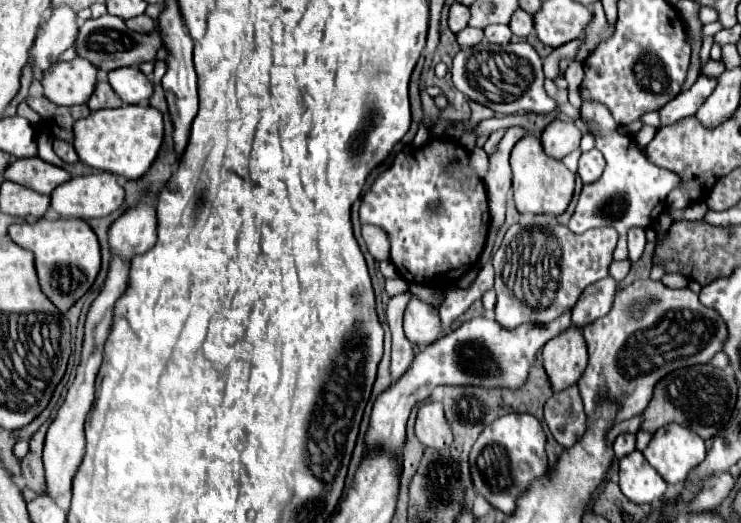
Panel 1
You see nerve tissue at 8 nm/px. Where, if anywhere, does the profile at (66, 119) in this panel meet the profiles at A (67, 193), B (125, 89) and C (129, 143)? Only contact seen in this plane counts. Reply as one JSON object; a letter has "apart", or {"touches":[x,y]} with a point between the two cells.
{"A":"apart","B":"apart","C":{"touches":[74,122]}}

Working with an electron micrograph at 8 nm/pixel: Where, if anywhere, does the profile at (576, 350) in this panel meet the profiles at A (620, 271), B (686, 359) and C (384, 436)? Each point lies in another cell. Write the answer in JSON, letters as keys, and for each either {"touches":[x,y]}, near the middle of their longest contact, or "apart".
{"A":"apart","B":{"touches":[587,355]},"C":{"touches":[554,336]}}

